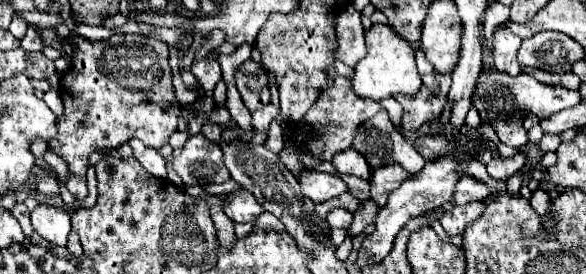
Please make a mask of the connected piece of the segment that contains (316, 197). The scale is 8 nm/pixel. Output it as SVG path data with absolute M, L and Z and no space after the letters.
M301 172L297 182L301 184L303 196L307 196L313 204L327 202L347 192L347 184L341 178L335 178L327 172Z

